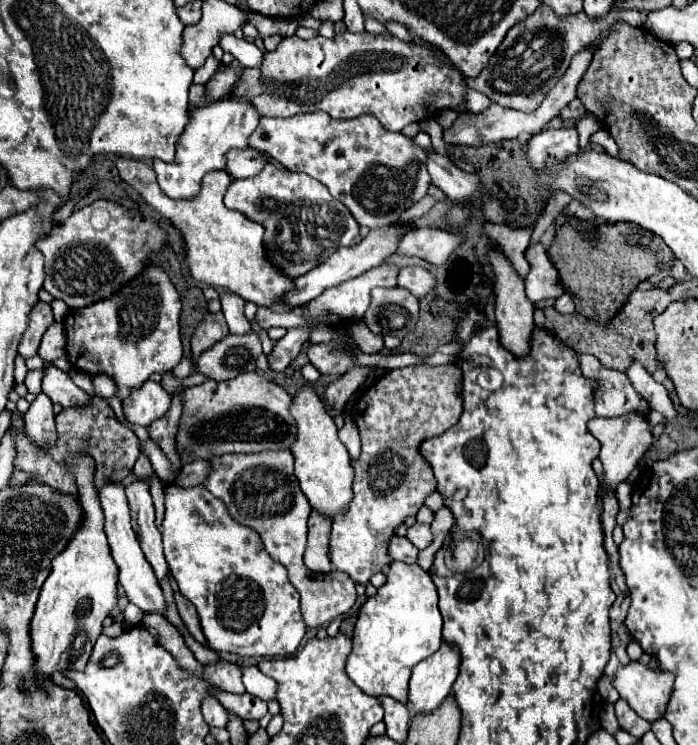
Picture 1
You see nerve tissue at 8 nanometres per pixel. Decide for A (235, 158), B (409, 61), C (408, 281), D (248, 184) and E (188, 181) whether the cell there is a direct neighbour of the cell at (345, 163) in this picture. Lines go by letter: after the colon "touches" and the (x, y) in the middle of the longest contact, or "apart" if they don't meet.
A: touches (258, 150)
B: touches (335, 118)
C: apart
D: touches (327, 191)
E: touches (252, 132)

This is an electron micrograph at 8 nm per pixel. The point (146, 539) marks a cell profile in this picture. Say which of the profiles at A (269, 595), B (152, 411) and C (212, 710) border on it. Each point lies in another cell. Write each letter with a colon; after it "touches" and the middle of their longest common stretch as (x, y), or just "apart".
A: touches (163, 551)
B: apart
C: apart

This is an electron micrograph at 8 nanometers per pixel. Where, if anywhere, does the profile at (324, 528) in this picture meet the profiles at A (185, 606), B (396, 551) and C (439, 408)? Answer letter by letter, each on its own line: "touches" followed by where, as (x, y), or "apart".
A: apart
B: apart
C: touches (328, 545)

